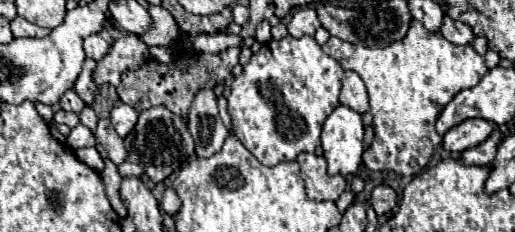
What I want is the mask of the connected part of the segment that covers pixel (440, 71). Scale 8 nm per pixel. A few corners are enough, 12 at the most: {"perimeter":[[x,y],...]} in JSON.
{"perimeter":[[424,31],[322,51],[368,89],[372,171],[420,173],[440,111],[488,71]]}

